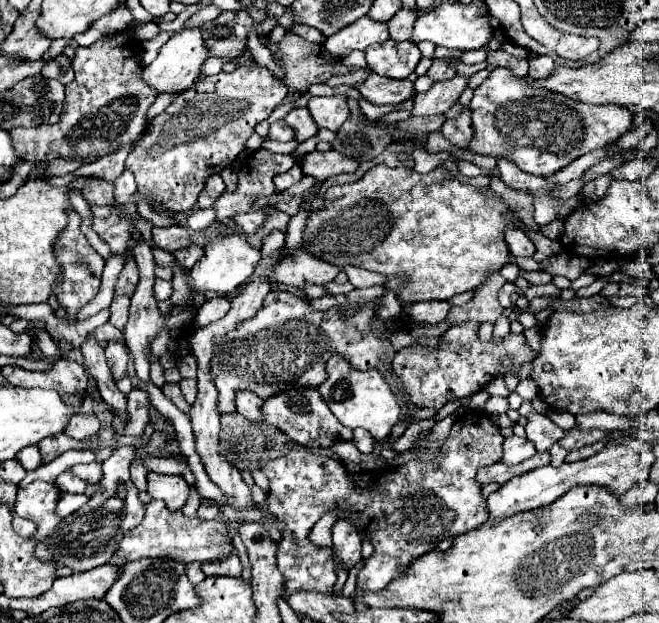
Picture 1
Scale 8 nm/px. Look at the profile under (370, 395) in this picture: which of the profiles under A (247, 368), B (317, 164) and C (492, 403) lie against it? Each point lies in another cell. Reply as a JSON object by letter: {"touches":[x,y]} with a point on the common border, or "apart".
{"A":{"touches":[347,361]},"B":"apart","C":"apart"}

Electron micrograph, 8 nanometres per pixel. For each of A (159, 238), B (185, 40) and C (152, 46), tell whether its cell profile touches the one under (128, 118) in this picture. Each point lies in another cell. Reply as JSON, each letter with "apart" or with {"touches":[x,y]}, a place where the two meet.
{"A":"apart","B":{"touches":[146,82]},"C":{"touches":[141,54]}}

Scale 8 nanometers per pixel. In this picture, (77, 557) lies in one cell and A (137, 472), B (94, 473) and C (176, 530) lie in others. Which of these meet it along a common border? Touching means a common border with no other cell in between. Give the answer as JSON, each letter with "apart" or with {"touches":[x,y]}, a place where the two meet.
{"A":{"touches":[132,479]},"B":{"touches":[102,473]},"C":{"touches":[130,530]}}

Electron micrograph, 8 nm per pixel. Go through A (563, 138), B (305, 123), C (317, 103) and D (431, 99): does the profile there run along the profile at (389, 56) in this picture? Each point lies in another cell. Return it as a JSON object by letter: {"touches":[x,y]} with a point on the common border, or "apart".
{"A":"apart","B":"apart","C":"apart","D":"apart"}

